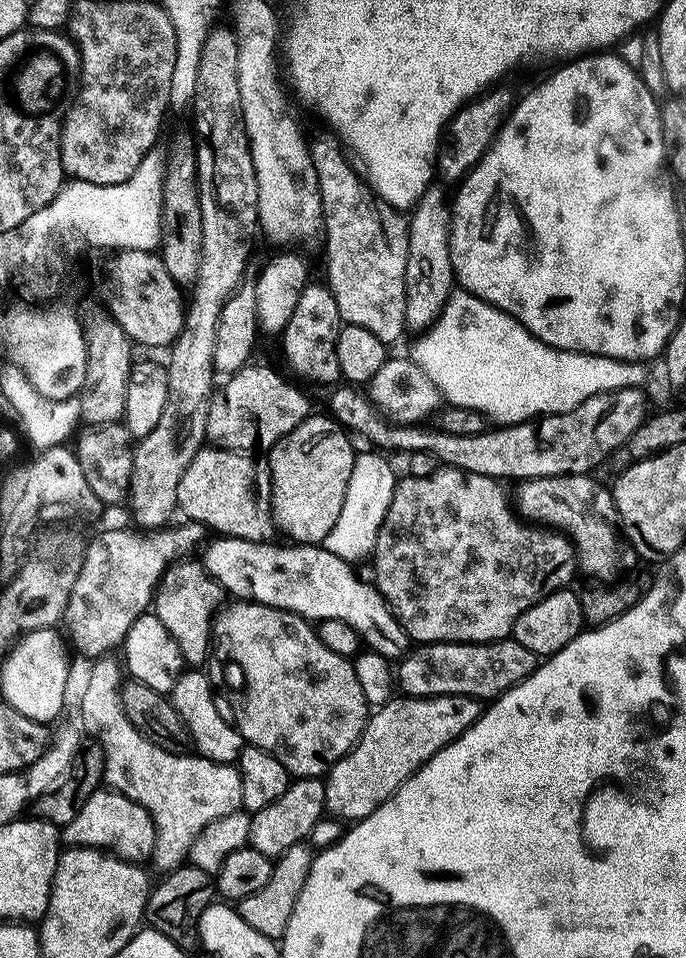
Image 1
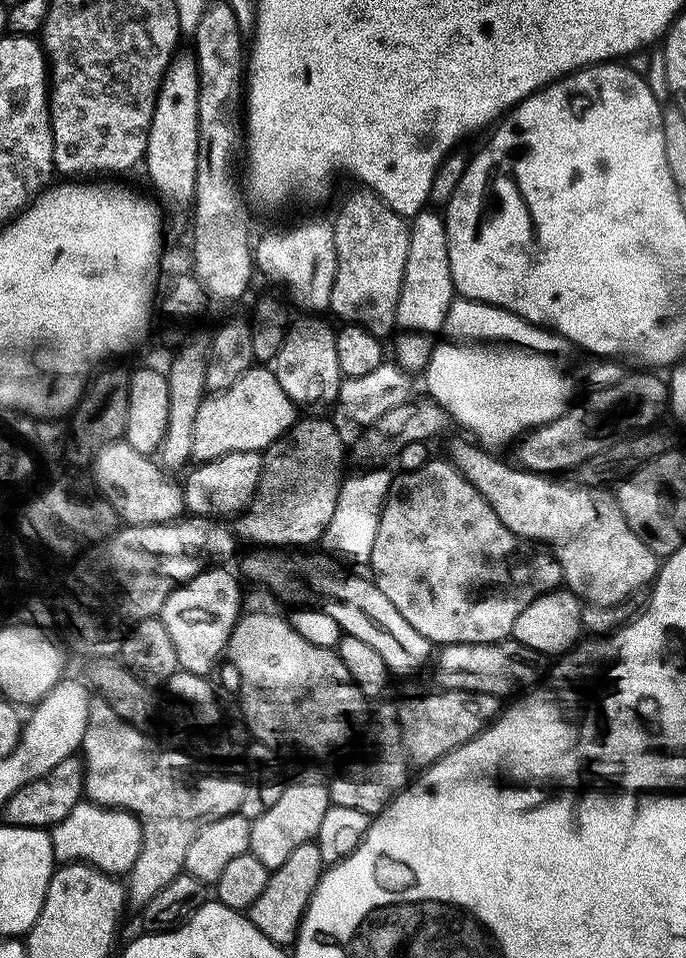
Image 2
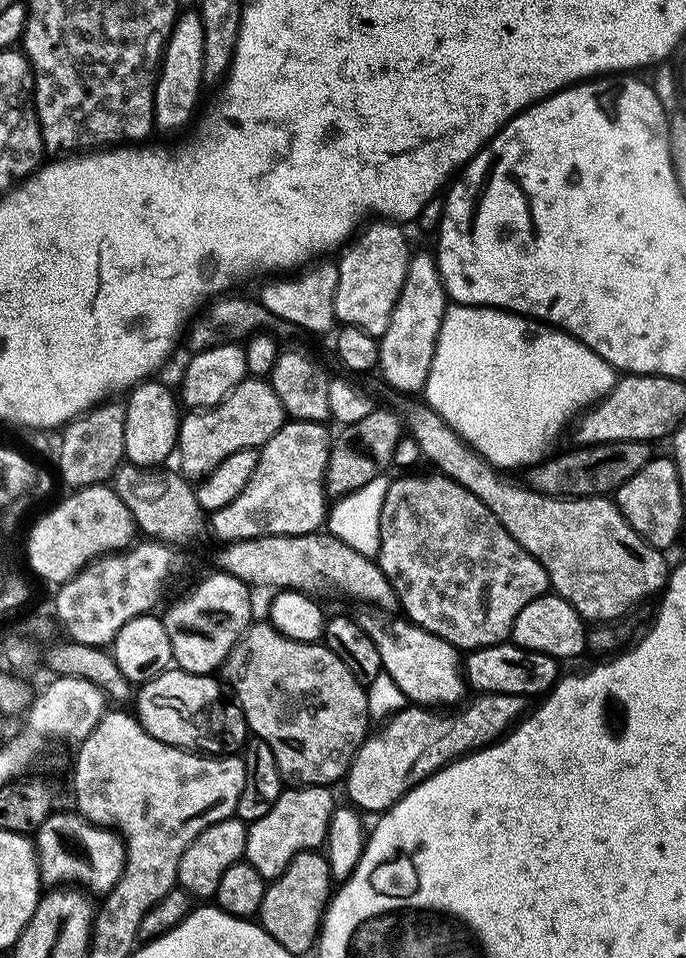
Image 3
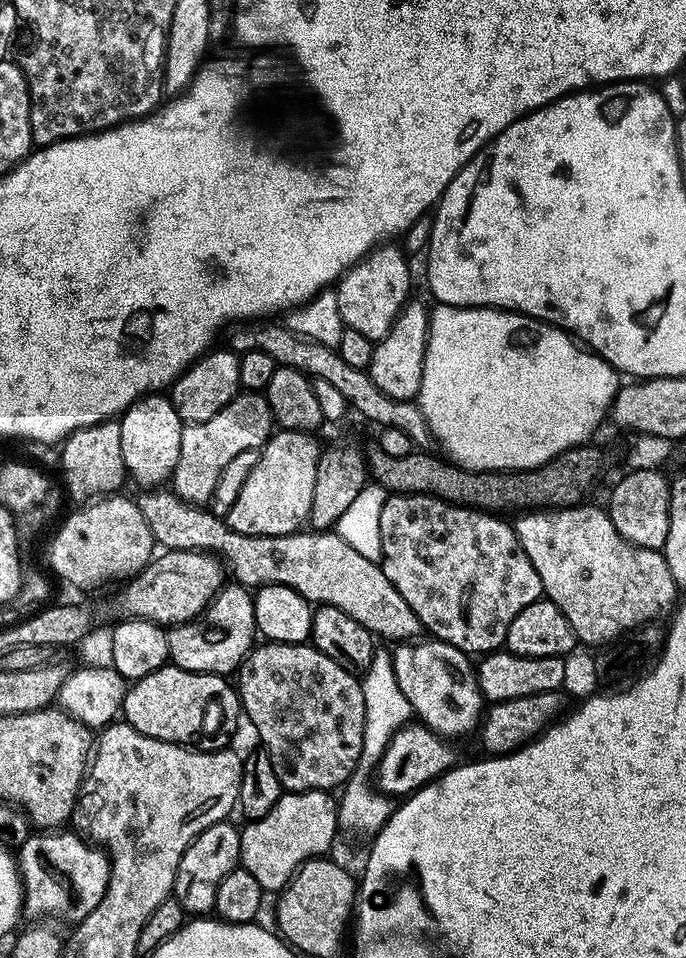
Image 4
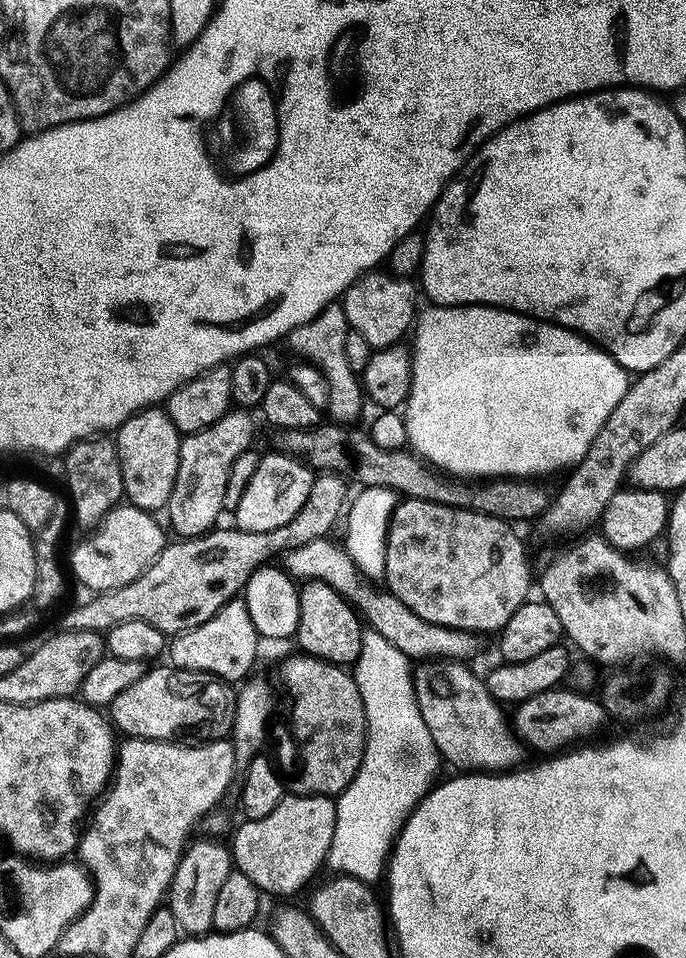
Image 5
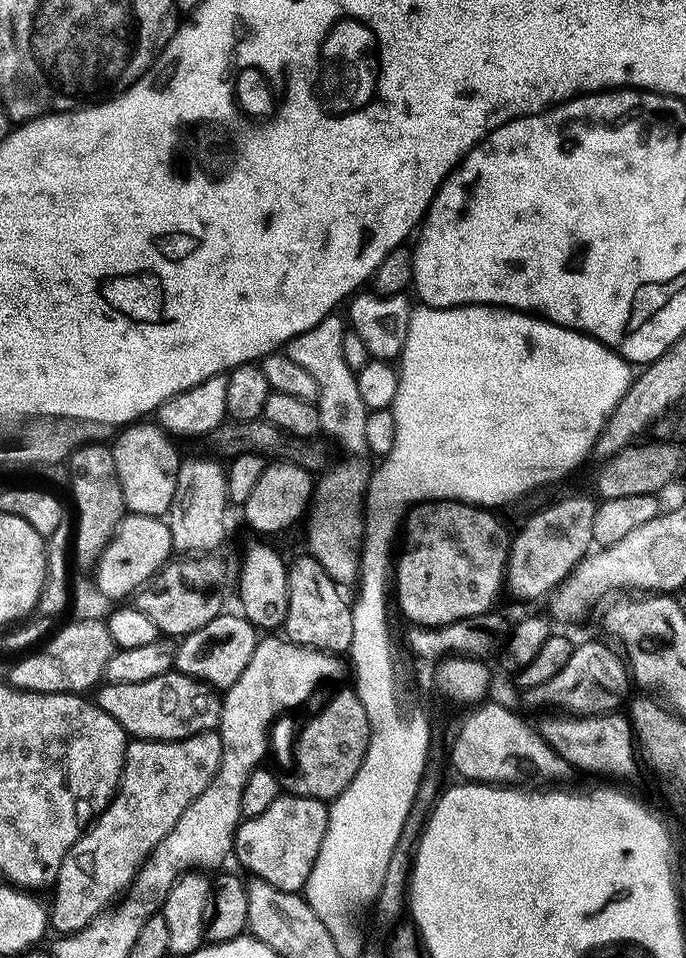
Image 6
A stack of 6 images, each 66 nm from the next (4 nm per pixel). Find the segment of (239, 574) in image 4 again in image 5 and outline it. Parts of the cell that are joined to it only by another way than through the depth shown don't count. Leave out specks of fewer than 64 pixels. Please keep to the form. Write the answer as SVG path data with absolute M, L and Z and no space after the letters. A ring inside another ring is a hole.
M328 538L310 542L309 545L288 553L286 556L288 575L300 582L320 580L326 586L330 586L360 613L371 631L382 634L382 638L386 638L386 642L390 642L390 646L402 650L402 654L406 654L409 661L472 662L472 659L479 654L481 640L479 635L434 626L430 622L418 618L418 614L414 614L414 610L410 610L410 606L403 604L391 592L387 590L379 592L376 589L379 587L373 586L365 577L361 576L359 569L356 568L356 563L348 557L347 551L341 545L339 548L338 545L331 544L331 542L332 540Z

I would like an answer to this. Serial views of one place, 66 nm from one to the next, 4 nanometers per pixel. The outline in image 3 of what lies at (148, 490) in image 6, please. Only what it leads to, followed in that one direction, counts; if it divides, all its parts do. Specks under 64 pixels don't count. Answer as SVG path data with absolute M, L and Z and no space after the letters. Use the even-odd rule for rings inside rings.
M145 382L131 389L126 400L126 450L124 455L129 465L138 468L159 469L168 459L173 459L180 443L182 408L178 396L164 384Z

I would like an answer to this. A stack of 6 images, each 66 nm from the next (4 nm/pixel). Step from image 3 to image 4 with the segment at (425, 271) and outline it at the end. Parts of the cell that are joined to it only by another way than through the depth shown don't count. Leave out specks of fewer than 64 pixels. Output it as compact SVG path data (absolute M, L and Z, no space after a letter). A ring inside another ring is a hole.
M409 303L386 339L376 344L374 362L370 369L371 378L378 390L398 403L410 403L419 397L426 370L426 350L432 312L426 305L416 303Z

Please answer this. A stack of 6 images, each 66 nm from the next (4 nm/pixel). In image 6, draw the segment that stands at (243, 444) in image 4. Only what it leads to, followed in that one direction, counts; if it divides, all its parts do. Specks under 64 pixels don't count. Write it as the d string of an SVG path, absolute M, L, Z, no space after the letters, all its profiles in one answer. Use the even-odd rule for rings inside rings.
M185 459L180 465L174 502L166 517L172 546L177 553L212 554L223 549L220 547L224 544L224 515L230 509L228 468L216 460Z

